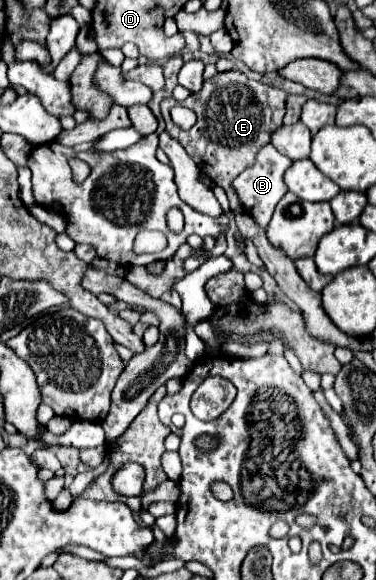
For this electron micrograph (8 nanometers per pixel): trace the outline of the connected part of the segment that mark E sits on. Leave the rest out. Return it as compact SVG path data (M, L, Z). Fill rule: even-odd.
M231 69L227 73L217 73L215 77L205 79L203 89L189 95L181 103L183 107L195 111L197 115L197 123L189 131L183 131L171 121L169 111L175 105L175 99L169 97L161 101L161 113L167 123L167 133L181 143L187 155L199 165L203 175L207 175L215 185L225 189L233 213L243 213L243 207L231 183L241 171L253 165L257 151L263 145L267 145L271 141L271 135L283 125L285 99L287 99L285 91L253 81L241 71Z

